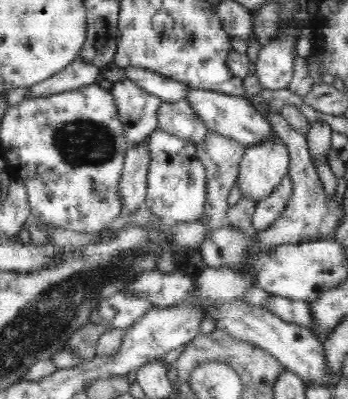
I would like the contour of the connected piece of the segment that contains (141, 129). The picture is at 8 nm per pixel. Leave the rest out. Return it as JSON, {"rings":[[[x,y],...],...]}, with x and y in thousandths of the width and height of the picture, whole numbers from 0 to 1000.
{"rings":[[[371,198],[325,208],[319,231],[336,256],[336,276],[365,366],[379,368],[457,323],[451,281],[471,253],[431,236]]]}

